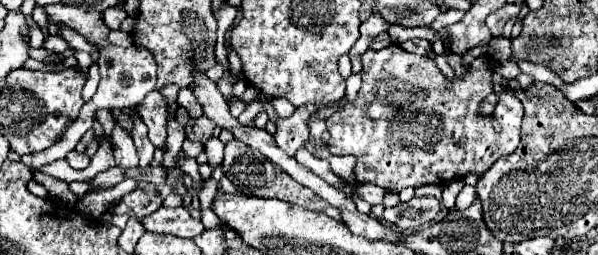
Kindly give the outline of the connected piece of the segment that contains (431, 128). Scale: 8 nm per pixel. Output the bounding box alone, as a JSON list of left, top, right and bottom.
[327,45,519,191]

